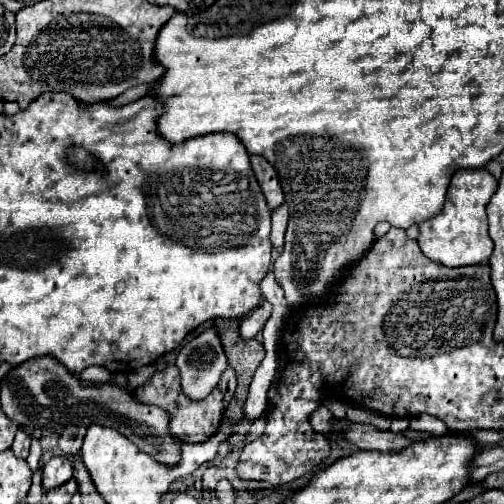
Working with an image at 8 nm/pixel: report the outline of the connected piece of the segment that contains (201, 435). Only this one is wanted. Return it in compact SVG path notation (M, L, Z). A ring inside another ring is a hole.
M168 366L160 372L154 372L148 382L144 382L140 388L134 390L134 398L136 398L136 402L152 404L152 406L166 410L170 416L168 432L172 438L176 438L180 442L206 442L210 436L214 436L218 432L220 422L222 422L222 410L224 410L222 392L218 388L214 388L212 394L208 394L204 400L190 400L186 394L182 394L176 366Z

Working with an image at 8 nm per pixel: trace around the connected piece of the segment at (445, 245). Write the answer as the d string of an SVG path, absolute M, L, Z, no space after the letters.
M484 168L474 170L458 170L450 182L446 204L440 214L422 222L418 244L420 250L434 262L440 262L448 268L456 266L472 266L486 264L492 256L492 240L488 236L488 220L486 220L486 204L494 194L498 182Z

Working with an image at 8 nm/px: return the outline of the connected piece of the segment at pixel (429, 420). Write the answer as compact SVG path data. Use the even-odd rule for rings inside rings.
M418 414L418 416L410 418L410 430L432 434L432 436L444 436L448 432L446 424L430 414Z

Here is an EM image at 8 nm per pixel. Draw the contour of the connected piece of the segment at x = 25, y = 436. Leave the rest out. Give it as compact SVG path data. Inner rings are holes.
M18 428L16 438L14 438L14 444L12 444L12 452L14 452L18 458L26 458L28 452L30 452L30 442L32 442L30 434L24 432L22 428Z

